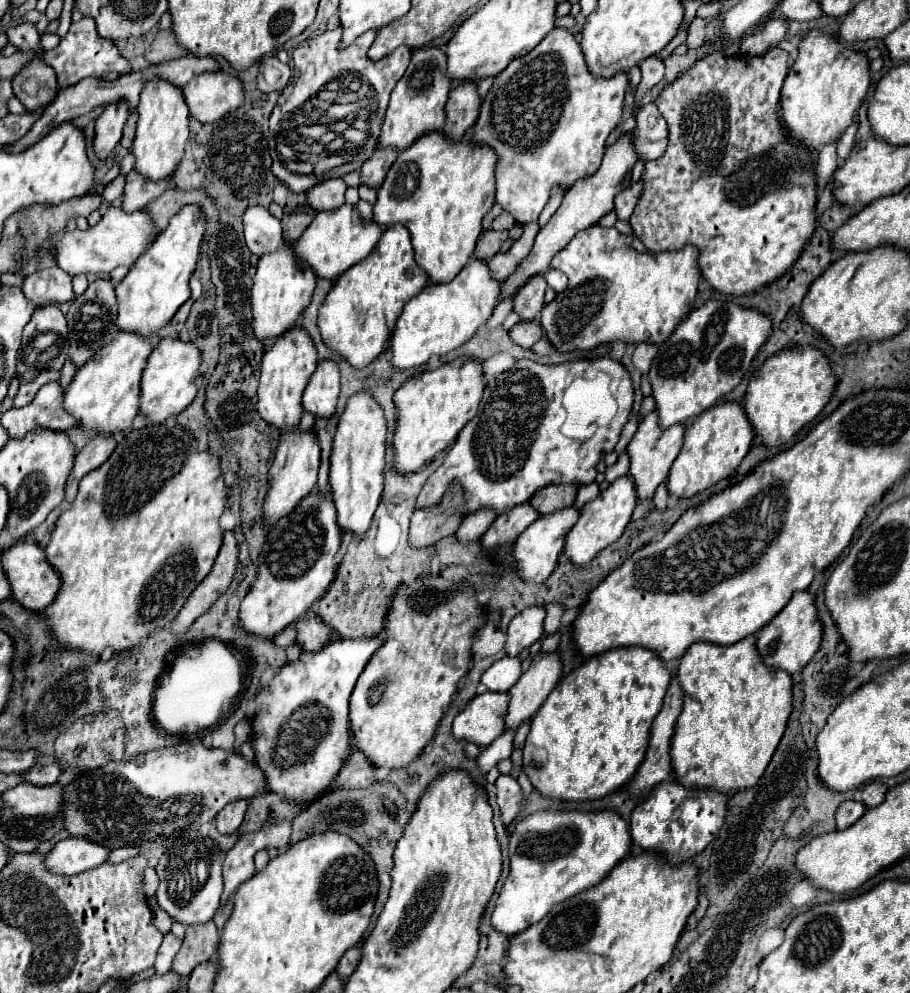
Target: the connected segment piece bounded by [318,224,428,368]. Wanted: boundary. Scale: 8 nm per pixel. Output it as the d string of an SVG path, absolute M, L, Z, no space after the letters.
M394 224L386 228L376 248L362 262L340 274L318 310L318 330L324 344L352 368L364 368L386 350L392 328L404 308L428 282L428 274L414 262L410 232Z

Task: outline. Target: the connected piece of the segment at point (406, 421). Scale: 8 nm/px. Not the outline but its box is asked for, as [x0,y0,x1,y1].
[394,358,484,474]

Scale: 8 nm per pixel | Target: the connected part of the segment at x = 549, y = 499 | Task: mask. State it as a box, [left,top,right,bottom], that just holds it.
[530,484,578,514]

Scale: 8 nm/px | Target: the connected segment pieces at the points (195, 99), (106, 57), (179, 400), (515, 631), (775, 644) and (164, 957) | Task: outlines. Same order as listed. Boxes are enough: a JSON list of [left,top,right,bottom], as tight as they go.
[[182,72,244,122],[44,16,132,88],[138,338,202,424],[504,606,546,656],[756,590,822,674],[154,934,182,974]]

